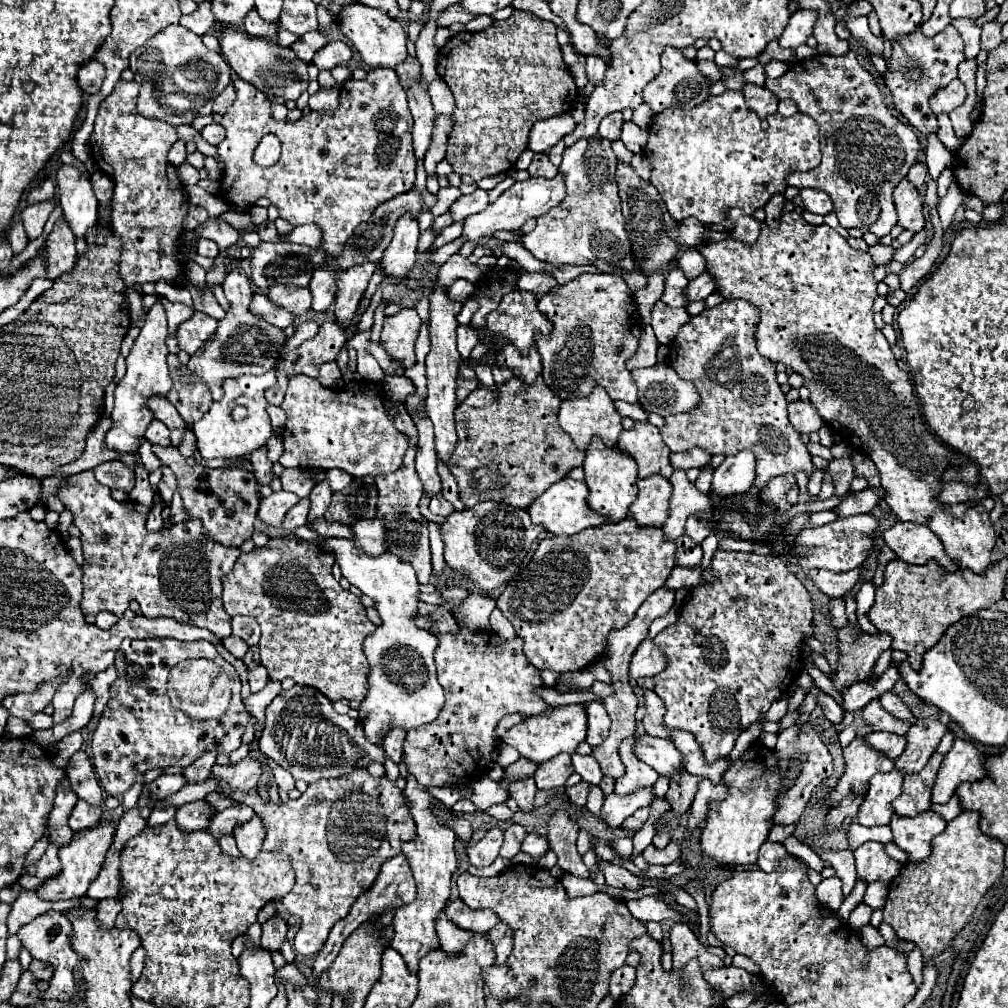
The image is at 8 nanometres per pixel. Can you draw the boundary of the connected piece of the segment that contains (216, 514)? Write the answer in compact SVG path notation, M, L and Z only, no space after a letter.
M153 447L153 453L161 459L165 467L169 467L179 481L179 495L183 499L183 507L189 513L189 519L199 519L205 529L205 537L213 543L221 543L223 547L239 547L253 535L253 523L259 507L257 481L251 471L243 469L211 469L199 465L191 457L183 457L177 447Z

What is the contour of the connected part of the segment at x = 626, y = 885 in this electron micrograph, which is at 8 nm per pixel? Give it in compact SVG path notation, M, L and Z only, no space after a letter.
M597 857L597 865L603 871L607 885L621 887L621 889L637 889L637 887L641 887L641 879L637 875L629 873L625 867L615 865L611 861L605 861L601 857Z

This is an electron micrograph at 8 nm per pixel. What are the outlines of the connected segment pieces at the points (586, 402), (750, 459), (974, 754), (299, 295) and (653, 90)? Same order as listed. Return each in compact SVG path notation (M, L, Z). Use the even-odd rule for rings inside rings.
M595 387L593 393L585 399L573 399L573 401L563 401L561 403L561 409L559 409L559 425L565 433L571 435L575 447L579 451L585 451L589 447L589 441L599 435L603 439L603 443L607 447L615 447L617 445L617 439L623 431L623 425L621 425L621 415L617 413L613 401L609 399L607 391L603 387Z
M751 451L725 457L725 461L713 471L711 493L719 499L743 495L755 479L755 457Z
M955 739L951 751L943 757L943 763L939 767L931 791L931 803L947 803L961 783L979 781L983 775L985 769L977 747L971 741Z
M277 285L269 289L269 299L273 305L301 317L311 309L311 293L303 287L287 287L287 285Z
M667 47L661 55L661 73L643 89L643 101L657 115L663 109L675 109L675 107L689 109L695 103L703 103L705 97L709 97L707 91L709 91L709 83L695 67L695 61L687 61L679 49Z

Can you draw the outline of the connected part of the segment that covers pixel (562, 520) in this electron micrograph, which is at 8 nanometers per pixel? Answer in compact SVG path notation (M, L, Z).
M565 477L557 483L553 483L543 495L539 495L527 511L533 519L533 523L543 525L553 535L575 535L587 527L599 527L601 523L605 523L605 517L593 513L587 507L585 499L587 499L587 485L583 481L575 481L575 479Z

